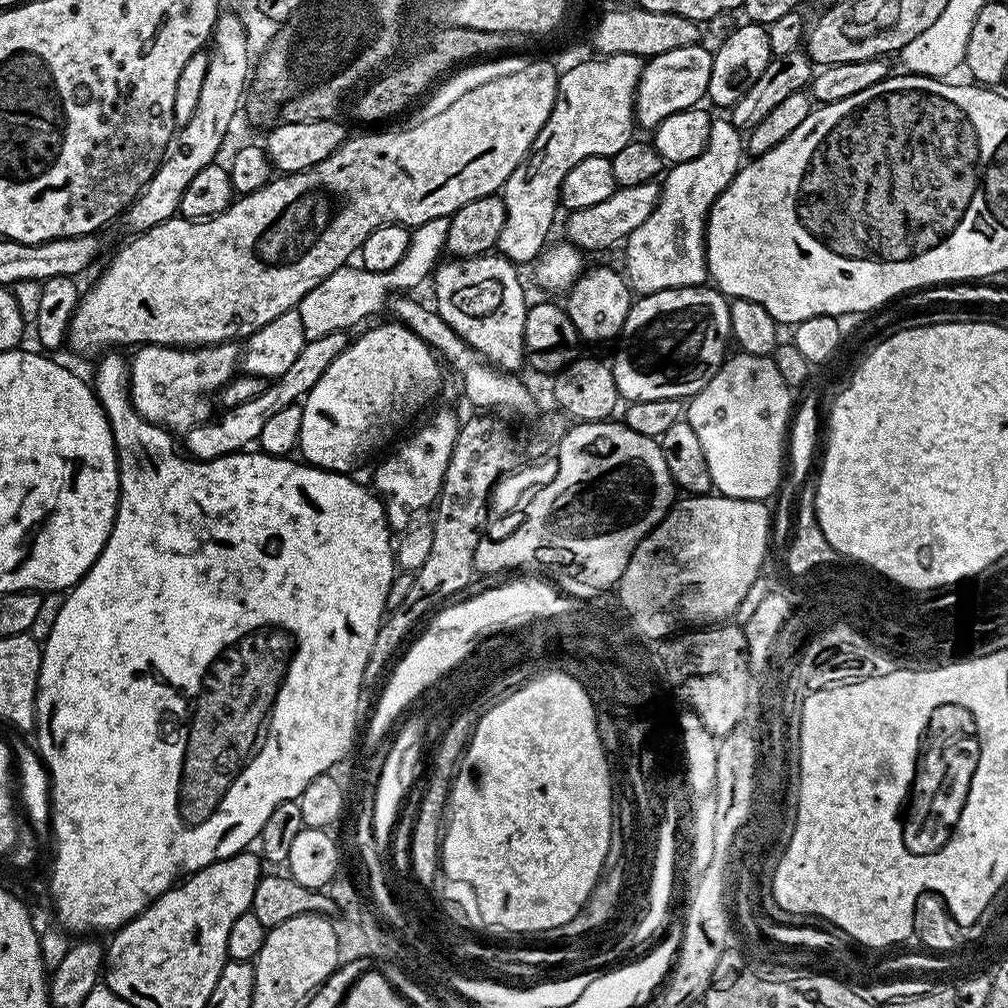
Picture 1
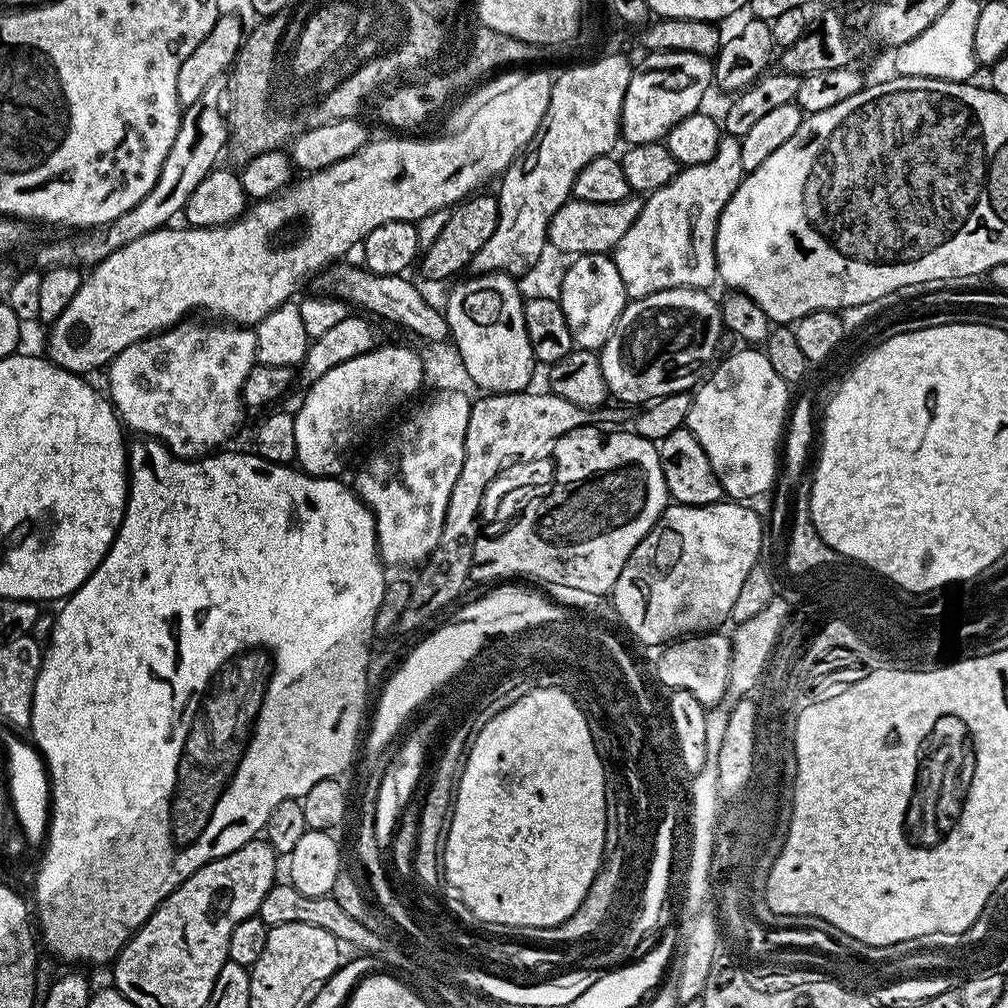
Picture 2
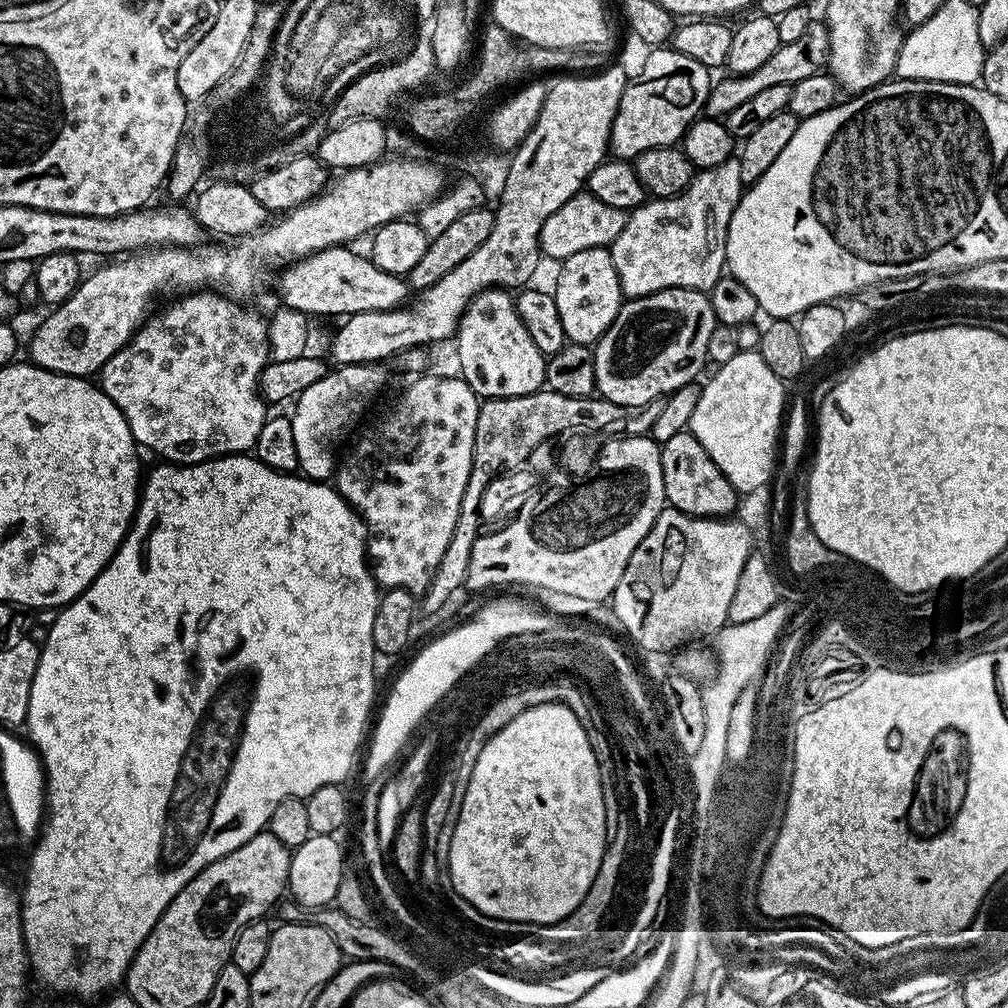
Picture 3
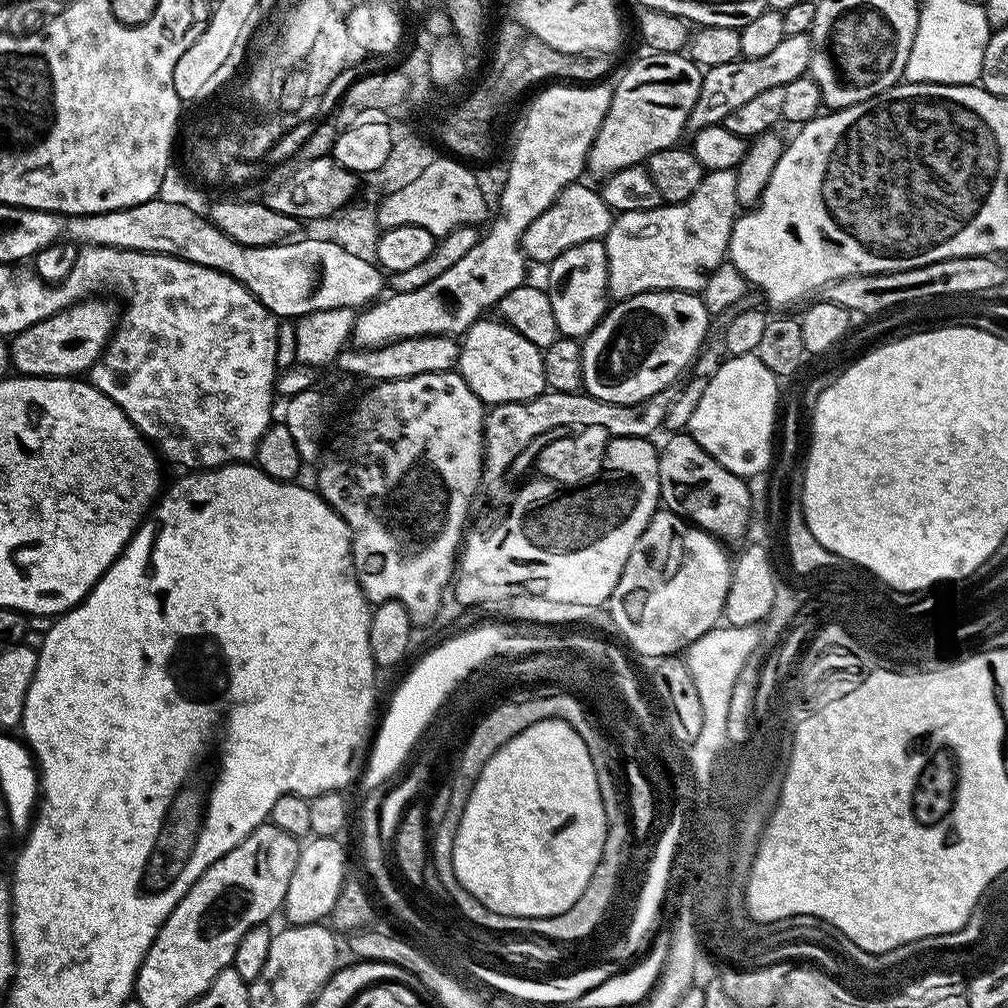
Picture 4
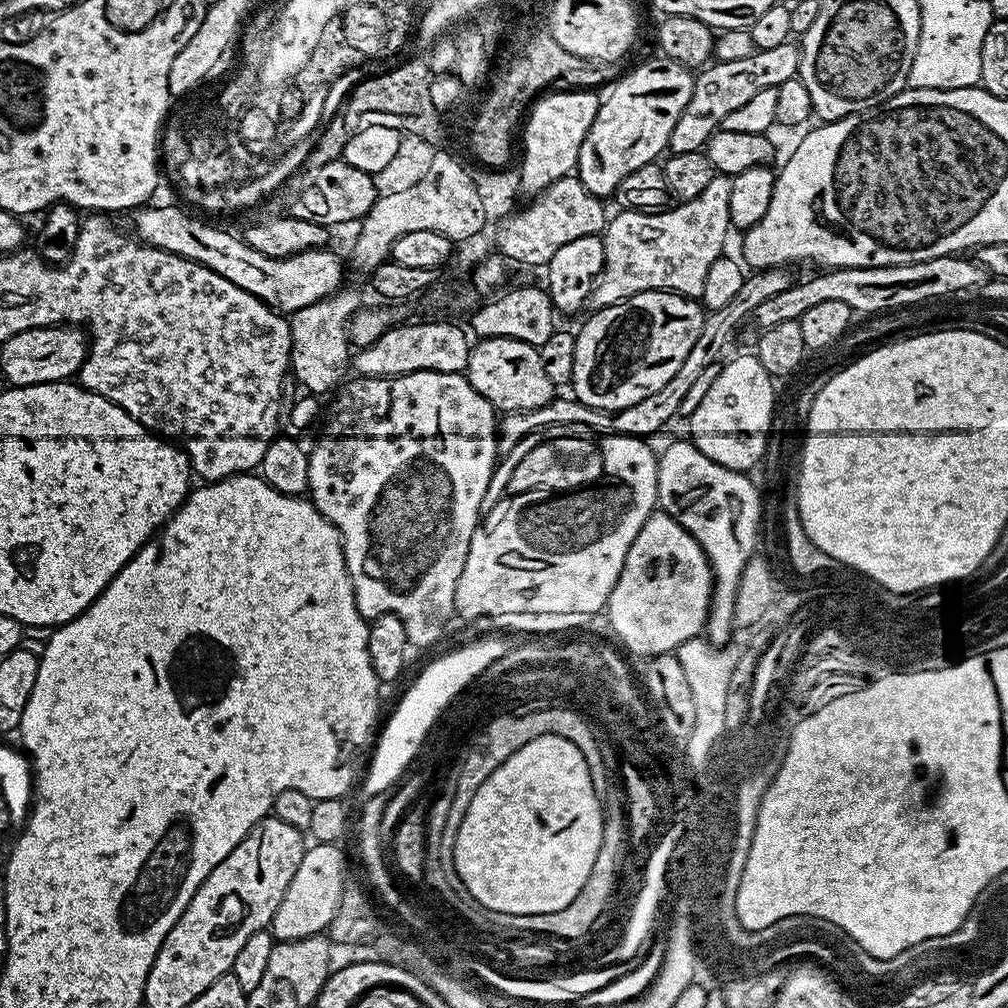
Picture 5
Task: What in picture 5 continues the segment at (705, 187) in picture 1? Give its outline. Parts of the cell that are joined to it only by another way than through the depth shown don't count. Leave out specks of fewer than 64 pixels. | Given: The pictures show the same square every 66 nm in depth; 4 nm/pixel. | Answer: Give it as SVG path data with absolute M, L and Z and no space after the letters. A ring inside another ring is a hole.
M723 174L713 175L712 181L698 194L698 198L669 206L662 212L617 211L616 217L607 221L602 233L604 242L604 269L588 295L593 309L608 308L619 300L630 298L639 292L678 292L681 296L698 298L706 282L706 270L725 251L724 243L730 233L730 186L731 179Z

